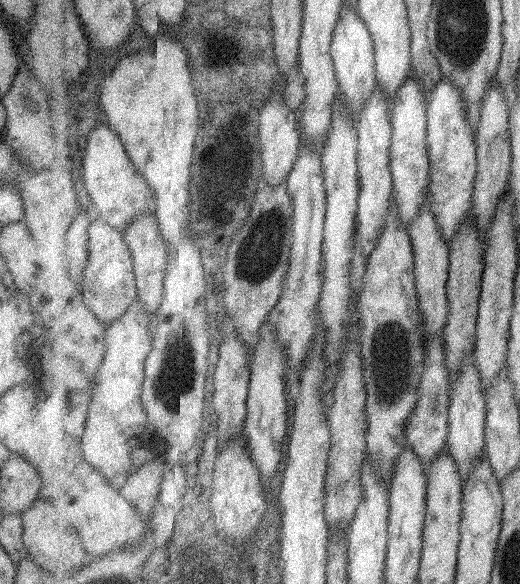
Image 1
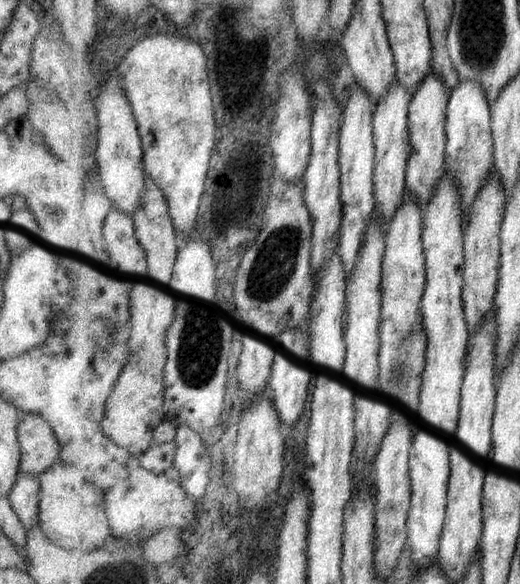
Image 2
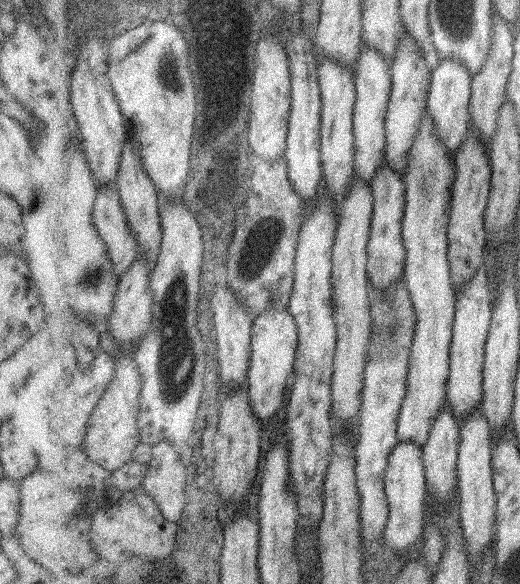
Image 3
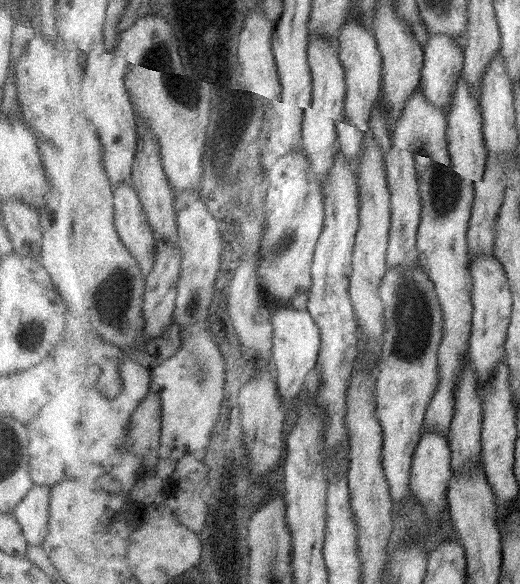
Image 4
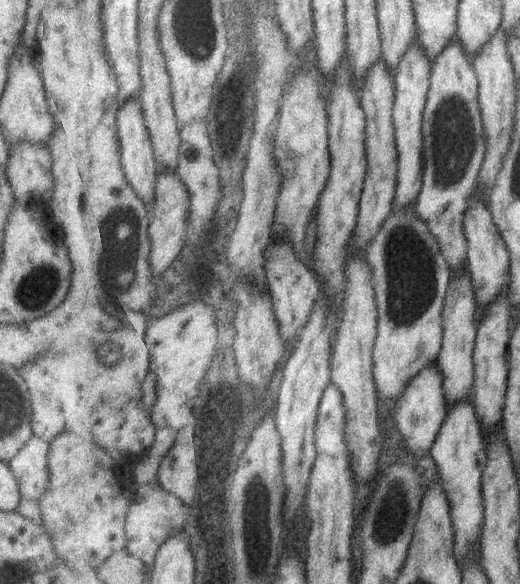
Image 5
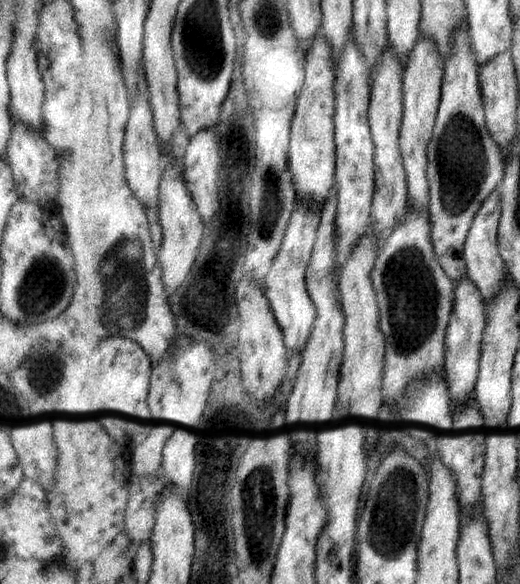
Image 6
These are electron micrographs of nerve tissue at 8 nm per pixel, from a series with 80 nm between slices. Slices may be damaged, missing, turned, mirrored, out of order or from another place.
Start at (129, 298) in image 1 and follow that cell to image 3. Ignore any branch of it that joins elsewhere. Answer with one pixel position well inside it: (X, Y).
(109, 218)

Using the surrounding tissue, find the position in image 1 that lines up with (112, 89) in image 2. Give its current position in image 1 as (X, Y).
(93, 95)

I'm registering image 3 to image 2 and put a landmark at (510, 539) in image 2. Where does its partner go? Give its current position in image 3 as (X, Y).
(488, 557)

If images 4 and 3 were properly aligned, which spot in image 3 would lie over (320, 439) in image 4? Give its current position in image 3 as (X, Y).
(293, 433)

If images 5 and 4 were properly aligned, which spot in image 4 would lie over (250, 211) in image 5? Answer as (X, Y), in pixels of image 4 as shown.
(246, 259)

